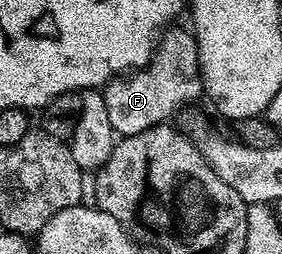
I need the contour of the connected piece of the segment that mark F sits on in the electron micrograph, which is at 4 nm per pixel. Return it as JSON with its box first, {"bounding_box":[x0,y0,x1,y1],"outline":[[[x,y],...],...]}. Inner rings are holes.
{"bounding_box":[104,28,202,137],"outline":[[[176,28],[163,33],[164,41],[155,49],[153,58],[145,72],[133,71],[131,74],[113,78],[104,85],[106,115],[117,137],[133,136],[147,128],[155,128],[165,123],[164,115],[183,106],[187,100],[202,96],[200,83],[200,64],[196,61],[196,38],[191,31]]]}

